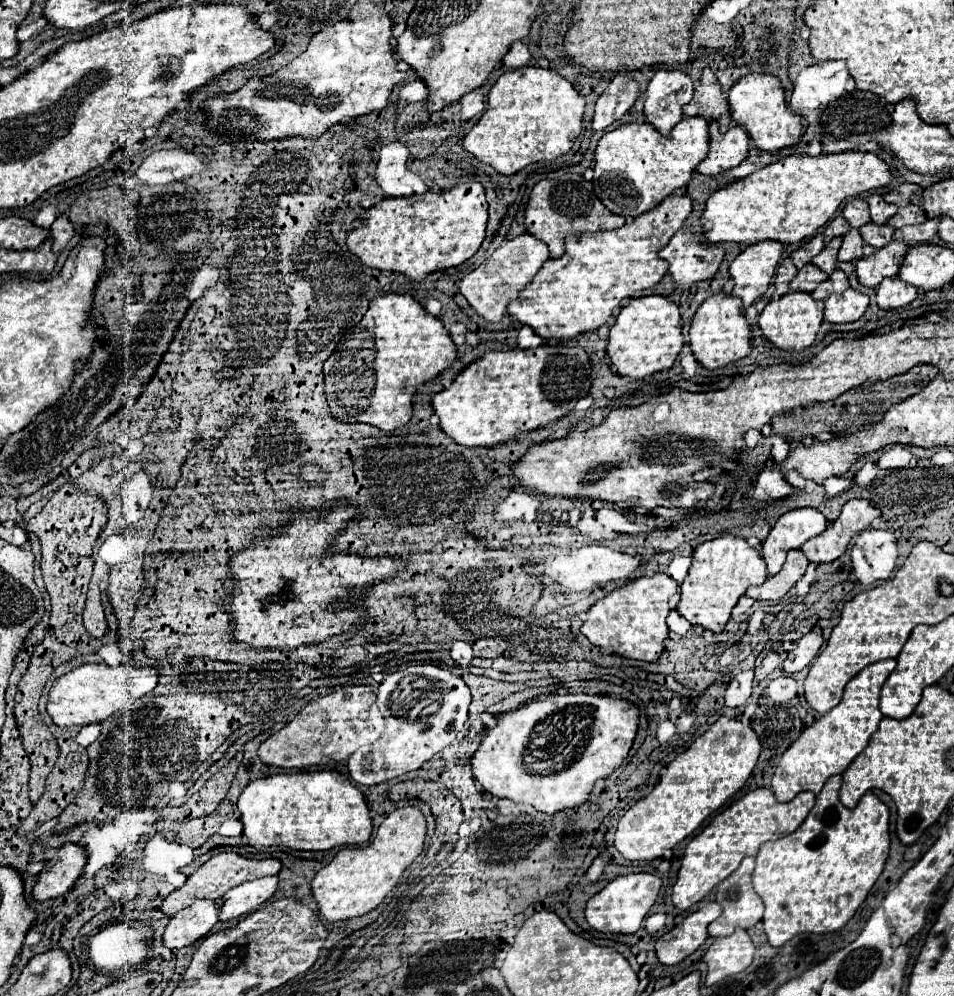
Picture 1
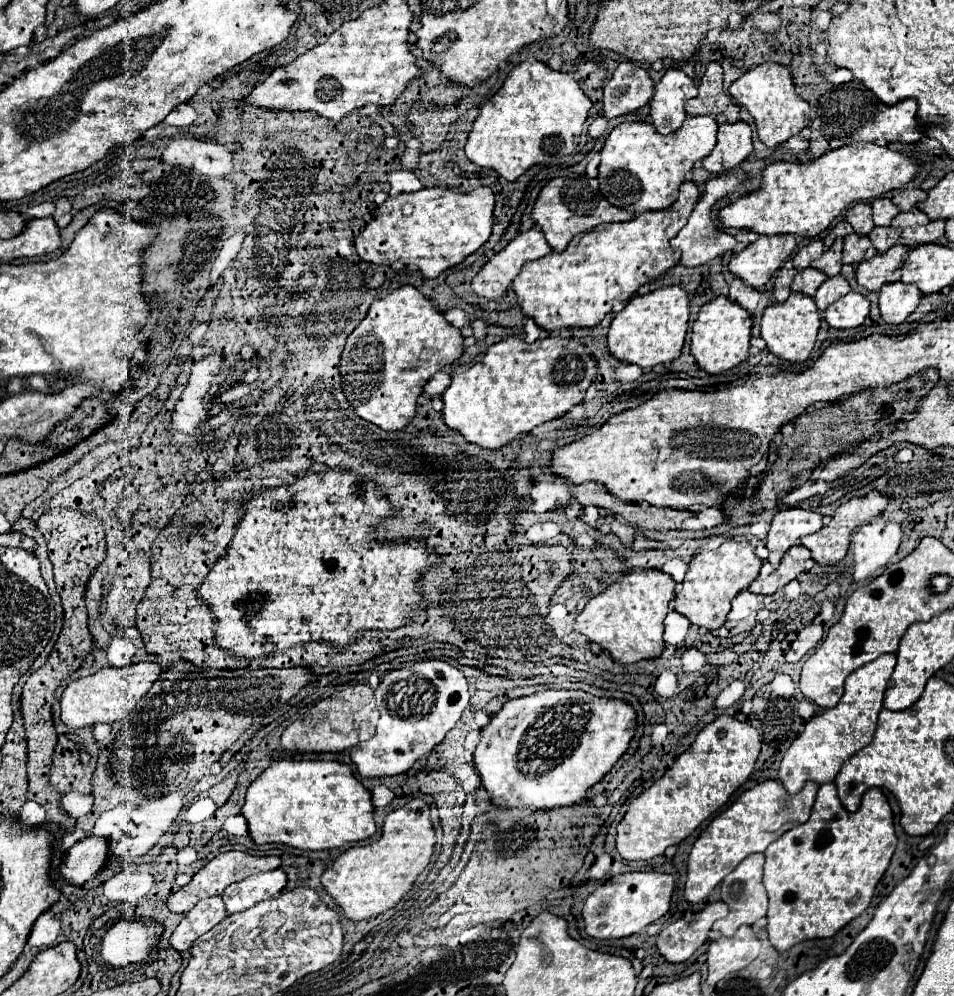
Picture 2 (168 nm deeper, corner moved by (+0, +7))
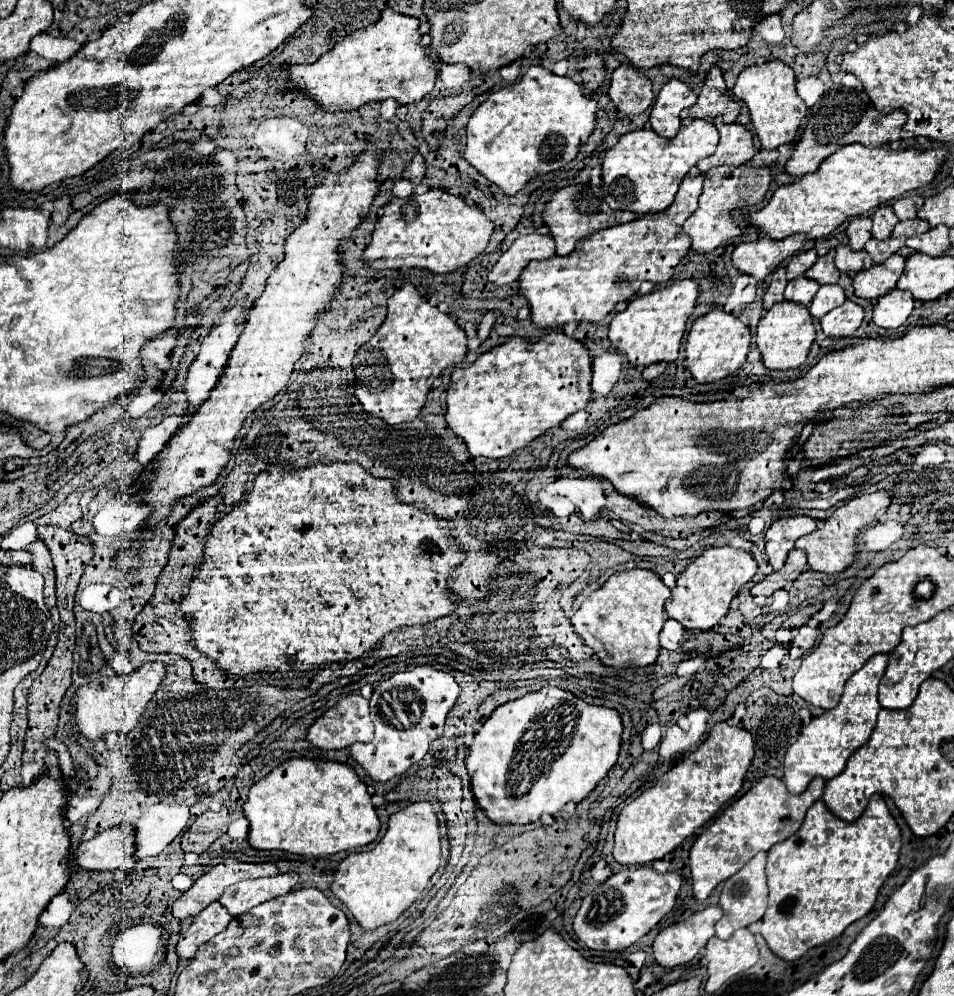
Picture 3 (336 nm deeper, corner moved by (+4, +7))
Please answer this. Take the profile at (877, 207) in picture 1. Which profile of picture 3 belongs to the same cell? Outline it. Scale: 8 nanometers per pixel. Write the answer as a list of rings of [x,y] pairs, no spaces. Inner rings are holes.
[[[879,206],[873,214],[873,238],[887,240],[897,224],[897,216],[891,206]]]

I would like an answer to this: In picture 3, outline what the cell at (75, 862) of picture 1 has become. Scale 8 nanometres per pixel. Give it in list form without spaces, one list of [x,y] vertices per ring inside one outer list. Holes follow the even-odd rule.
[[[127,824],[103,830],[95,838],[81,842],[75,856],[83,870],[131,870],[135,868],[135,830]]]

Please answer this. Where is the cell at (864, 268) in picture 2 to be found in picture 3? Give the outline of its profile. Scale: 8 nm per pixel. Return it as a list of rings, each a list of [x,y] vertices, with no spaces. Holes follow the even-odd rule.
[[[897,254],[897,256],[891,256],[891,260],[885,260],[885,264],[875,264],[869,270],[857,272],[853,278],[855,296],[865,300],[875,300],[885,296],[897,286],[897,280],[903,274],[903,268],[905,268],[905,258]]]

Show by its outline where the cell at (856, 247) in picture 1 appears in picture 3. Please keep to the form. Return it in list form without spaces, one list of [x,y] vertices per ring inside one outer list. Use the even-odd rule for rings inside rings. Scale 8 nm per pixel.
[[[837,246],[837,254],[835,254],[835,266],[839,268],[839,272],[859,272],[865,268],[865,256],[867,252],[851,252],[851,248],[847,246]]]

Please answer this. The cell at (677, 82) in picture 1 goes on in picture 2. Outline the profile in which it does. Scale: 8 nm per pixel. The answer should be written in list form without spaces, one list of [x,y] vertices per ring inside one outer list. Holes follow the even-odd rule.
[[[669,68],[655,84],[655,94],[649,102],[653,126],[659,134],[675,132],[685,120],[685,102],[697,96],[695,82],[679,68]]]

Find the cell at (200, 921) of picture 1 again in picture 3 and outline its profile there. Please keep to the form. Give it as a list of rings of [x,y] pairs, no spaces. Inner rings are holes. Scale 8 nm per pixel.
[[[219,902],[209,904],[203,912],[199,912],[199,916],[195,916],[189,930],[181,936],[177,944],[177,954],[189,960],[195,958],[197,948],[201,944],[207,944],[213,936],[221,934],[229,922],[231,922],[231,914]]]

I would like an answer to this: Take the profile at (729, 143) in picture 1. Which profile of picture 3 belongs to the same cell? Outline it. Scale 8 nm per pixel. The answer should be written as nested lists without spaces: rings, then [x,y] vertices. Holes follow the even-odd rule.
[[[715,118],[713,120],[719,134],[721,134],[721,140],[719,140],[719,146],[715,150],[715,154],[703,158],[697,168],[699,172],[707,172],[715,166],[721,166],[721,164],[731,164],[731,166],[741,166],[745,162],[749,162],[755,154],[755,148],[753,148],[753,138],[751,138],[751,132],[741,126],[741,124],[725,124],[723,118]]]

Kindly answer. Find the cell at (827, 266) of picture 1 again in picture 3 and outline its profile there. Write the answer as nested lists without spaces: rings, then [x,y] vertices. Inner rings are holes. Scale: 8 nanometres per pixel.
[[[831,250],[827,256],[821,256],[815,262],[815,266],[811,266],[803,276],[805,278],[811,278],[811,280],[815,280],[819,284],[837,284],[841,272],[833,264],[833,254],[835,254],[835,250]]]

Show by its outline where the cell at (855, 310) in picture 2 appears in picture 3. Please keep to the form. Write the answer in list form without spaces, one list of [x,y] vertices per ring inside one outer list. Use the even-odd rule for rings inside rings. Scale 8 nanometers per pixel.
[[[845,300],[843,306],[837,306],[821,318],[823,334],[829,338],[847,338],[863,322],[863,308],[851,300]]]

